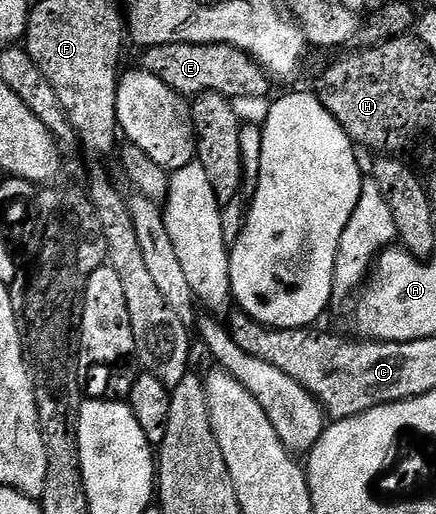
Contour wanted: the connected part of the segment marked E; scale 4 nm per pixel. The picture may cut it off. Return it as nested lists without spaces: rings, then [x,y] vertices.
[[[170,43],[148,47],[142,54],[142,70],[161,77],[161,81],[165,81],[169,89],[184,97],[194,97],[212,91],[234,101],[241,97],[272,94],[272,80],[263,66],[253,56],[246,55],[241,49],[228,43]]]

